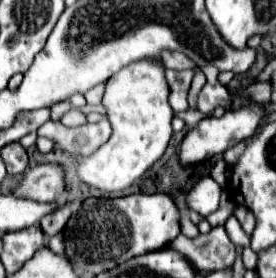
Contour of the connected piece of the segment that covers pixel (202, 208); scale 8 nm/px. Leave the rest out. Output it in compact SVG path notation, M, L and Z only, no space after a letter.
M207 176L191 188L191 192L187 194L187 204L201 216L209 216L219 208L221 194L223 194L223 188L211 176Z

